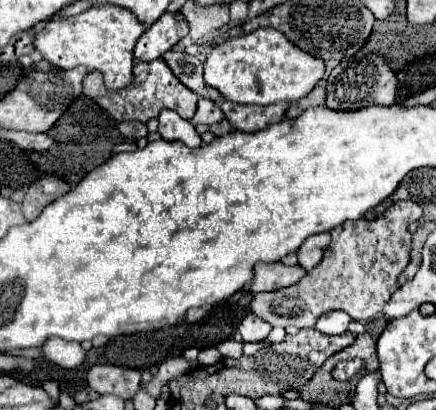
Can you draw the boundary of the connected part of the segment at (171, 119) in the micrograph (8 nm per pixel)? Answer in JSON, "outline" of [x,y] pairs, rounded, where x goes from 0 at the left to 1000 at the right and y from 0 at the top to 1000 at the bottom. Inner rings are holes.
{"outline":[[[372,268],[367,283],[362,283],[362,298],[367,298],[362,322],[372,327],[376,341],[390,341],[390,346],[413,341],[431,361],[454,361],[463,351],[463,341],[454,332],[454,322],[445,317],[445,307],[431,293],[413,288],[408,273],[399,273],[399,268]]]}

